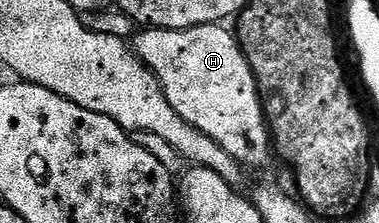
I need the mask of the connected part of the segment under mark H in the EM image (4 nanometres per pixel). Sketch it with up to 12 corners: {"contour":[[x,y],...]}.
{"contour":[[143,28],[138,57],[176,115],[242,165],[272,138],[238,38]]}

